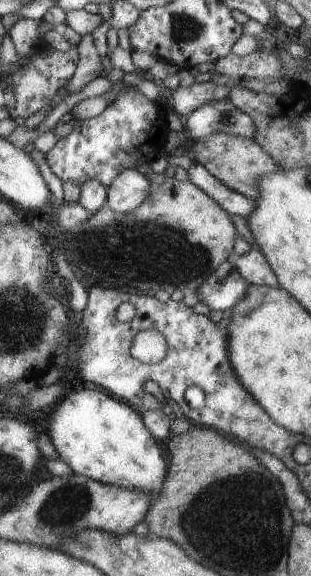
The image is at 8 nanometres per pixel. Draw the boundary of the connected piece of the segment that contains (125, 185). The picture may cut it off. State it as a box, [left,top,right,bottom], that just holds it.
[107,169,154,214]

